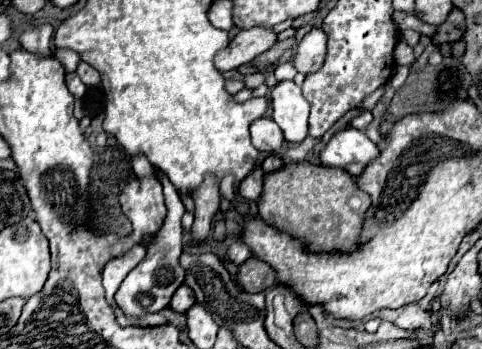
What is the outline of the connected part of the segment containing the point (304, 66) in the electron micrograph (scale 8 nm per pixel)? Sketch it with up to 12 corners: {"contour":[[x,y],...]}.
{"contour":[[313,28],[299,42],[291,64],[301,74],[325,60],[325,32]]}

